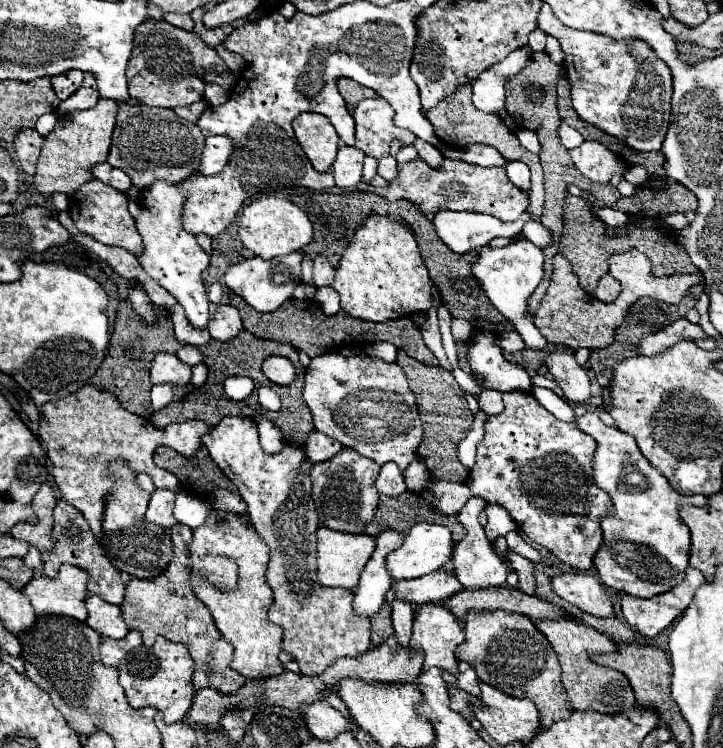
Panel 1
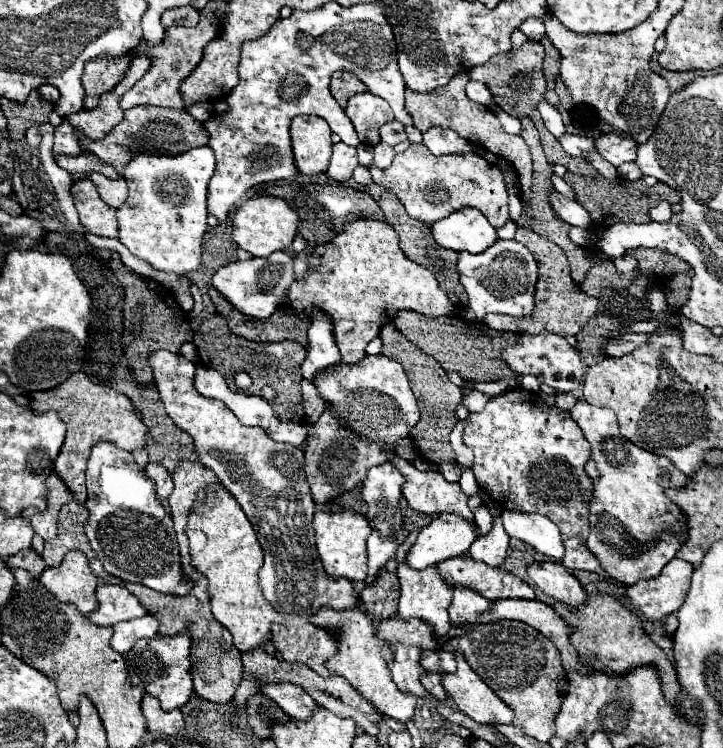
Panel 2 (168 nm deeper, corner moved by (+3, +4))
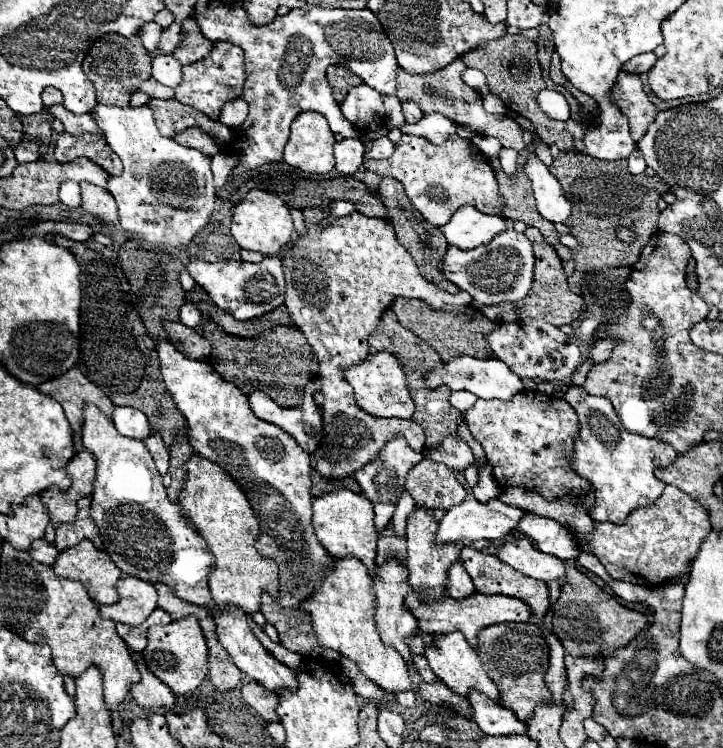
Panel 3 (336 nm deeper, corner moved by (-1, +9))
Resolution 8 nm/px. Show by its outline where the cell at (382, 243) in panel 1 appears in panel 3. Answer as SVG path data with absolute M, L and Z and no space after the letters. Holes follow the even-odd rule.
M328 207L304 209L308 231L300 235L290 251L282 253L286 275L284 305L288 307L292 323L304 333L320 361L318 377L326 397L322 405L324 439L312 455L314 467L324 479L344 479L362 469L364 463L376 459L380 447L384 449L384 443L398 435L406 437L410 449L424 453L422 427L410 419L380 419L362 411L354 403L352 387L344 381L344 369L358 365L368 357L368 337L396 297L422 299L432 309L442 309L446 305L464 307L470 303L470 295L464 291L450 295L424 279L416 269L412 255L398 243L388 219L366 217L354 211L332 221L326 229L318 229L318 221L326 215Z

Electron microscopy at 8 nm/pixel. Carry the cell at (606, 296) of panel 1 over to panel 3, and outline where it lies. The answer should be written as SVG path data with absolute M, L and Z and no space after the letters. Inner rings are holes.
M560 153L558 159L554 159L550 173L562 183L562 189L572 189L572 193L568 193L570 201L572 201L572 215L566 221L566 225L572 227L572 235L580 241L580 249L572 251L574 261L576 261L576 269L584 269L584 273L588 269L618 269L618 267L632 267L644 245L650 241L650 237L658 231L658 199L662 199L664 193L670 191L668 183L664 179L660 179L658 175L648 177L646 173L642 175L632 175L626 169L626 161L604 161L604 159L594 159L582 153ZM618 225L626 225L632 227L636 233L636 239L632 243L622 243L616 241L616 227Z

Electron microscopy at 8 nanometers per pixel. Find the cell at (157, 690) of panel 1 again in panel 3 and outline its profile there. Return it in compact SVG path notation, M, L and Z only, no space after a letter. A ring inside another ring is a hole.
M194 615L184 617L180 621L172 621L164 627L150 627L148 629L148 645L144 649L144 663L146 667L164 681L174 695L188 695L192 693L208 673L206 661L208 661L208 647L202 635L202 629L198 625L198 619Z

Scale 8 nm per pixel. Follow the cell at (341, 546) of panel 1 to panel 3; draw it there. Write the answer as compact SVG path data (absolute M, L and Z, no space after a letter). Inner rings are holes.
M340 489L322 497L314 499L314 517L312 525L316 531L318 541L322 547L334 557L334 559L344 559L344 557L356 557L360 559L368 569L374 567L376 559L376 527L374 527L374 509L372 503L364 495L352 493L350 489Z

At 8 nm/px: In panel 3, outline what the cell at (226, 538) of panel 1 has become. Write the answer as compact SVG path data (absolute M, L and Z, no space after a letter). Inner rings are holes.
M194 453L186 463L186 469L188 479L178 495L178 505L184 511L184 519L196 527L200 537L208 543L210 553L216 557L216 569L208 579L212 599L222 609L236 607L246 615L252 615L260 611L262 593L272 597L278 595L278 567L254 547L258 539L256 515L244 491L216 463Z

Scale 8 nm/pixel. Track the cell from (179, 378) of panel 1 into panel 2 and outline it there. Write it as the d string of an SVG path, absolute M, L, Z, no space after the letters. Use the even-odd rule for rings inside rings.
M158 350L150 358L150 366L168 416L178 428L192 436L200 462L218 476L220 484L226 486L228 492L232 492L258 536L264 550L264 566L260 568L264 598L276 608L276 612L288 612L286 622L274 624L270 630L276 650L286 662L308 664L320 676L326 676L328 670L324 662L336 654L336 640L328 630L322 632L312 626L310 604L312 608L318 608L320 604L348 608L358 602L358 594L350 580L328 578L320 562L312 530L314 500L304 476L302 450L272 440L258 426L244 426L224 402L204 398L194 388L194 362L182 354Z

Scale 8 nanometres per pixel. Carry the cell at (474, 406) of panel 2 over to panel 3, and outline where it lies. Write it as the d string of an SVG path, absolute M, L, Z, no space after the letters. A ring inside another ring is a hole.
M454 391L454 393L450 395L450 405L464 413L468 407L472 407L472 405L476 403L476 399L478 399L478 397L476 397L474 393L468 393L468 391Z

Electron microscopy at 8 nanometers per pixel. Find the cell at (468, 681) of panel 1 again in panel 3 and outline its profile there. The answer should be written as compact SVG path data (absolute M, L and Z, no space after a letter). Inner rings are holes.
M416 631L416 635L408 637L406 641L408 641L408 645L410 645L410 651L412 651L412 653L420 653L420 655L424 653L426 647L430 647L430 645L434 643L432 635L426 635L426 633L420 633L420 631Z

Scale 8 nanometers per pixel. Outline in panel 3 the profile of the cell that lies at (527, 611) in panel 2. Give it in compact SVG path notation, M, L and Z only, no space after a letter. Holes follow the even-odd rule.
M410 593L404 599L404 605L418 619L418 625L420 625L422 633L444 635L444 633L460 631L460 633L466 635L466 639L472 645L474 645L474 639L476 639L476 635L478 635L480 629L484 629L488 625L502 623L502 621L528 621L530 613L532 613L532 609L528 607L528 603L518 601L514 597L508 597L508 595L482 595L482 593L476 593L476 595L466 597L462 601L454 601L452 597L444 597L444 599L432 601L432 603L420 603L418 597L414 593Z

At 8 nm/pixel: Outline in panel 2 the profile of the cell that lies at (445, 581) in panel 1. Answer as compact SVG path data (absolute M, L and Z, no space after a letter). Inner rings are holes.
M456 556L448 562L438 564L440 574L448 578L452 584L464 584L476 590L486 600L500 600L500 598L526 598L536 600L534 590L518 576L502 570L490 568L484 562L478 562L470 556Z

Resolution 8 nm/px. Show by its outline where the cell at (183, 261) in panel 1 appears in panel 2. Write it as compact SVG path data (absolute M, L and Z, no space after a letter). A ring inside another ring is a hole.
M208 146L192 148L178 156L136 152L124 168L128 186L126 202L116 210L118 240L154 268L186 276L200 266L202 236L208 228L206 192L214 174L214 154Z

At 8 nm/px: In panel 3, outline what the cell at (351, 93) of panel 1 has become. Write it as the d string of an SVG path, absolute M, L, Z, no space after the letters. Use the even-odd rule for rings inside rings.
M330 65L328 71L326 71L326 77L328 77L328 83L330 87L334 89L334 99L338 103L344 101L344 97L348 95L348 91L356 85L362 85L362 79L358 75L354 75L348 67L344 65Z

